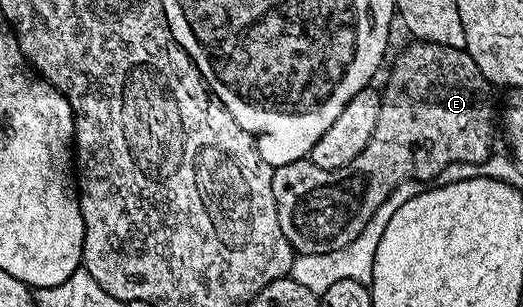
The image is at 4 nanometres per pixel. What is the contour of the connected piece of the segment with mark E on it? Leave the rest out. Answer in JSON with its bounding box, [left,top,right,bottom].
[272,40,497,254]

